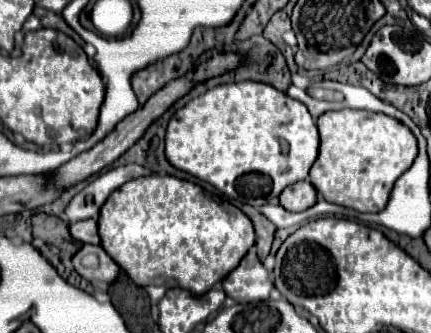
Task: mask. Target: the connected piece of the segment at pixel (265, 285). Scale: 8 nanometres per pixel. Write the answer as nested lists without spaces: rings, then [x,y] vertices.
[[[249,248],[247,256],[243,256],[239,266],[223,278],[221,286],[223,286],[223,292],[235,302],[267,300],[273,290],[269,272],[259,262],[255,248]]]

